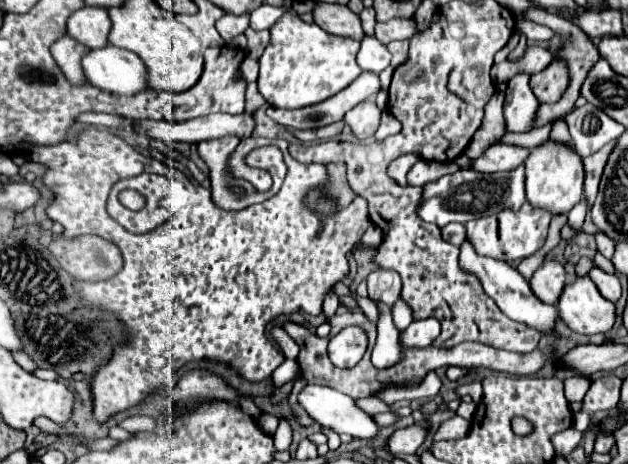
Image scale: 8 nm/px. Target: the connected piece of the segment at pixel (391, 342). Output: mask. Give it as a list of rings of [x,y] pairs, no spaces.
[[[379,304],[379,324],[377,324],[377,342],[371,354],[371,362],[375,368],[391,368],[403,360],[403,348],[399,346],[399,332],[395,332],[395,326],[391,322],[391,312]]]

